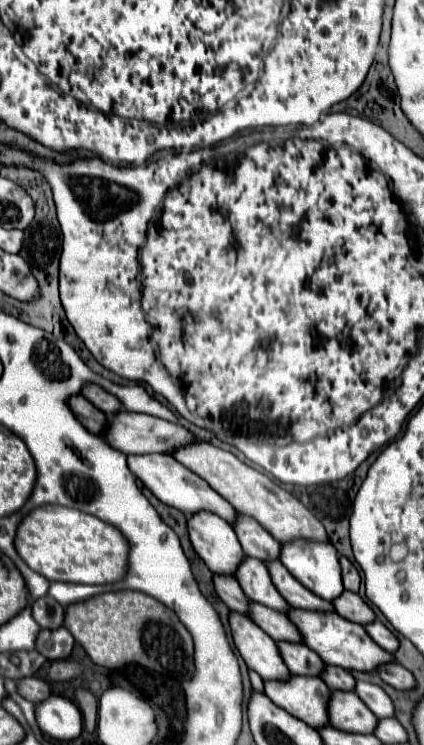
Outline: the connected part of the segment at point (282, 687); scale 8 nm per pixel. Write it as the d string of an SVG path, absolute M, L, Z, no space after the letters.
M292 675L284 683L264 683L266 695L286 713L304 721L312 729L328 727L330 687L320 677Z

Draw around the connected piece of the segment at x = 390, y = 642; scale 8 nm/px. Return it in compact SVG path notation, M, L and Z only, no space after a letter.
M380 621L368 623L368 625L364 625L364 629L368 631L368 635L370 635L382 649L386 649L386 651L390 651L390 653L394 653L394 651L398 649L398 639L396 639L396 635L394 635L388 627L384 627Z

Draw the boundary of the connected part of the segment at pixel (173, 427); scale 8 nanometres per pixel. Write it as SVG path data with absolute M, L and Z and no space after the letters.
M120 411L112 419L112 431L108 431L108 443L126 455L132 453L162 453L162 455L172 455L174 451L188 447L190 443L196 443L196 437L184 429L182 425L152 417L152 415L142 415L142 413L130 413L130 411Z

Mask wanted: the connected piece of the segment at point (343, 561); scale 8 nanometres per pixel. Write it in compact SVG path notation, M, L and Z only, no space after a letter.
M340 557L340 565L342 565L344 589L346 589L346 591L354 591L354 593L358 593L358 587L360 587L360 575L358 575L356 567L354 567L346 557Z

